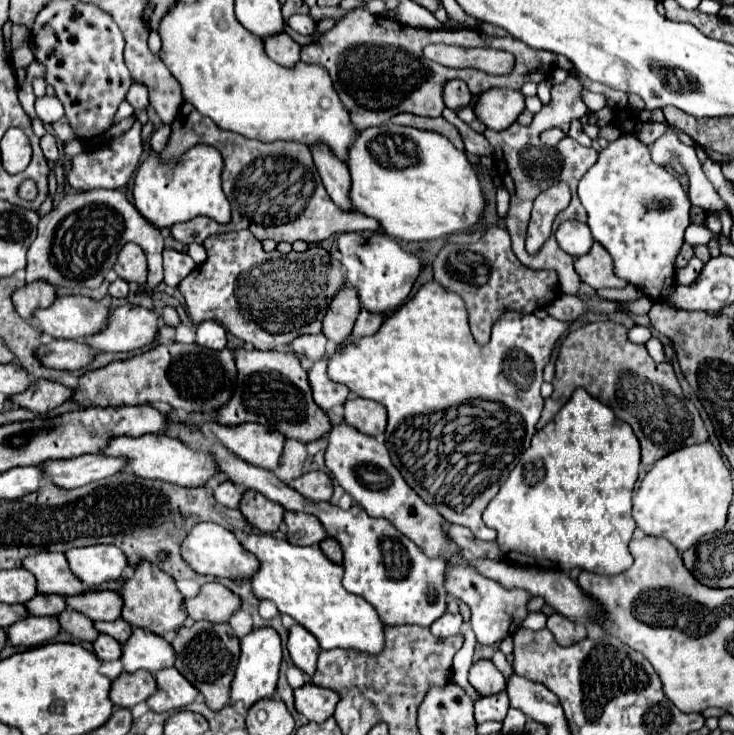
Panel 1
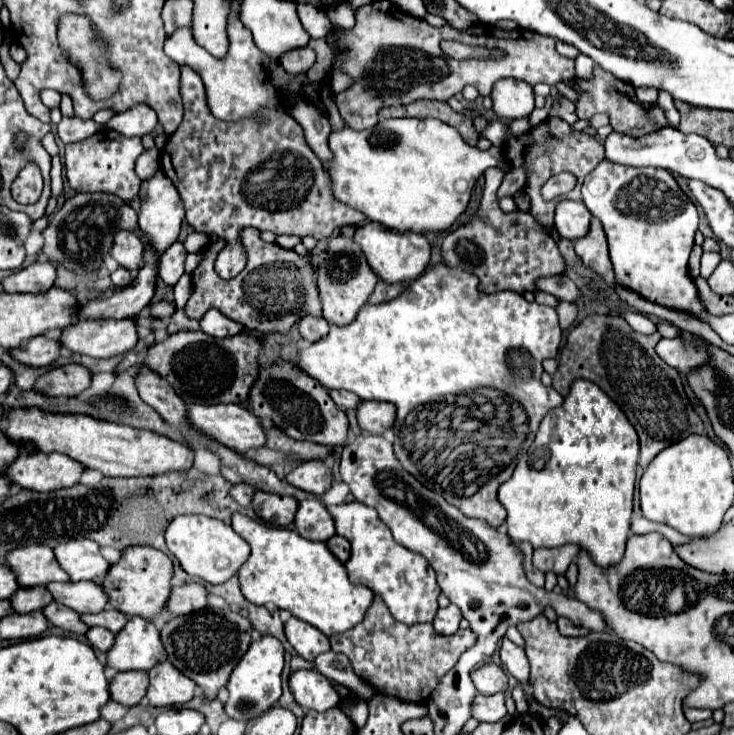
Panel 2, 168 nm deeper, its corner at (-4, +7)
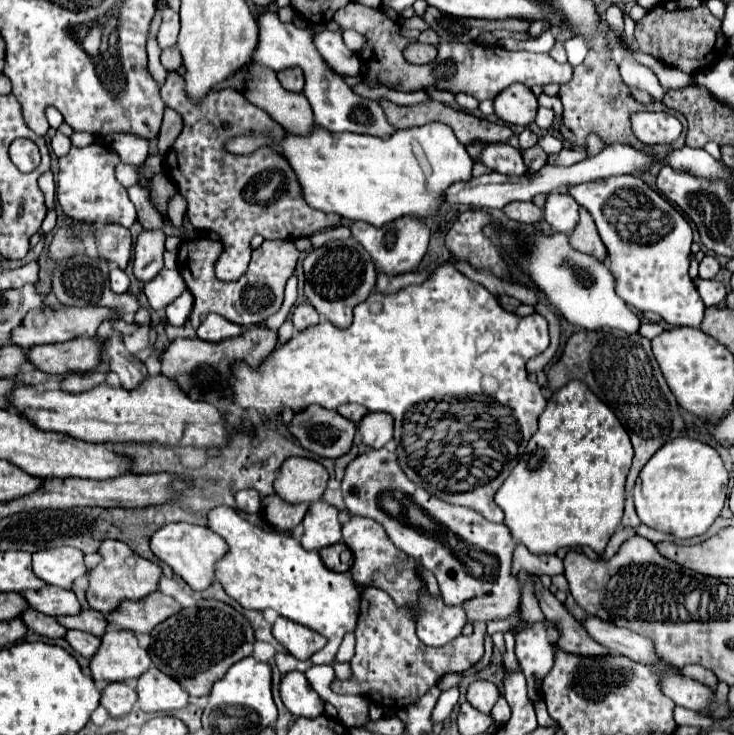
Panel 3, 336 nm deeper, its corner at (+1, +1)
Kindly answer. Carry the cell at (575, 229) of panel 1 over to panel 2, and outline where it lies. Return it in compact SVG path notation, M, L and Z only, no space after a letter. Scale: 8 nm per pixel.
M560 201L556 205L556 231L560 237L576 241L590 229L590 211L582 201Z

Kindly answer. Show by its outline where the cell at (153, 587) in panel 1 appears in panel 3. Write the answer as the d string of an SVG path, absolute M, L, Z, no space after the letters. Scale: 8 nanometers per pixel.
M107 539L101 543L97 553L101 555L101 561L93 569L89 569L89 573L87 573L89 587L85 591L85 597L91 605L91 609L107 615L109 611L113 611L119 605L119 601L123 601L123 599L137 601L137 599L143 599L143 595L149 595L153 589L157 589L161 569L153 561L143 559L137 553L133 553L123 541Z

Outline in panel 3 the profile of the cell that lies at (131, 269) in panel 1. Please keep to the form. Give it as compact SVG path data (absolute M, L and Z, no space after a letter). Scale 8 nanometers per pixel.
M117 223L97 225L95 239L97 239L97 247L99 247L101 257L105 257L111 263L117 263L121 269L127 267L129 257L131 257L131 233L129 233L129 229L121 227Z

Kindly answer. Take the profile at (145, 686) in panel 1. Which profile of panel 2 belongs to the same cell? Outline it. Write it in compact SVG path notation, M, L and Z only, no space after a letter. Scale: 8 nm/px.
M126 671L116 673L110 681L110 697L122 705L138 705L148 689L148 673L146 671Z

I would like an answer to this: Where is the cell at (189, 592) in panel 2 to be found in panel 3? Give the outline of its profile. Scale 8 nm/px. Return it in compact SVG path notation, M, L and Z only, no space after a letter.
M153 591L151 595L139 601L131 599L125 599L125 603L121 601L119 607L107 615L107 623L111 627L127 629L139 635L149 633L157 623L165 621L169 615L173 615L173 611L179 609L181 605L175 603L173 597L167 597L161 591Z

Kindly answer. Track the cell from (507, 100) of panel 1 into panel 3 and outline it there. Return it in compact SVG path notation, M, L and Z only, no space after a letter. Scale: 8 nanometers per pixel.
M507 87L495 99L495 115L503 123L527 127L535 121L537 115L537 97L529 87Z

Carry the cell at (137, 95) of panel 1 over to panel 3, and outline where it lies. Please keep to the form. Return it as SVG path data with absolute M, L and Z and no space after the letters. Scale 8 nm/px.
M109 135L105 137L109 147L117 151L123 163L139 167L147 159L147 141L145 139L133 139L129 135Z

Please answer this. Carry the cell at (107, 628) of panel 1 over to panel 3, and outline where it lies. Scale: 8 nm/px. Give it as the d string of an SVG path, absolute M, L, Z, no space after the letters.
M87 609L87 611L79 611L77 615L59 615L55 617L65 629L79 629L79 631L87 631L93 633L97 637L101 637L107 629L107 619L103 613Z

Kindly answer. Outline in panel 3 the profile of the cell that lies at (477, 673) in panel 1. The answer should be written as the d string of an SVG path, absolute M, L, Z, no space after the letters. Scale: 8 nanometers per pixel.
M475 681L467 689L467 701L481 713L489 715L491 707L499 699L499 689L489 681Z

